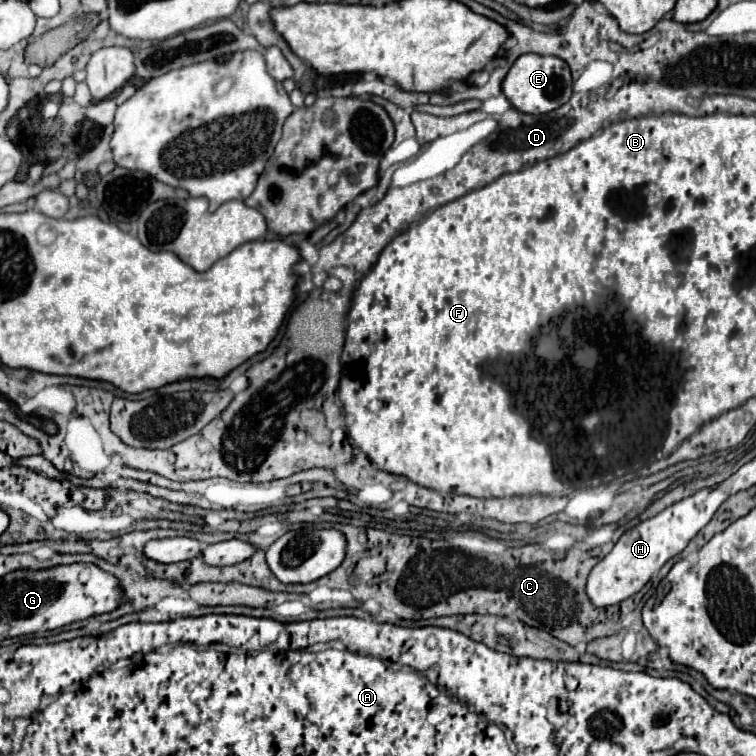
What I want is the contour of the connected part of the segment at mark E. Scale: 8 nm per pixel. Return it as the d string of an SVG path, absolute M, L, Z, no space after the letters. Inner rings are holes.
M524 54L510 68L508 76L502 82L502 92L510 104L526 114L546 114L566 104L572 96L572 74L568 64L558 56L538 56Z

